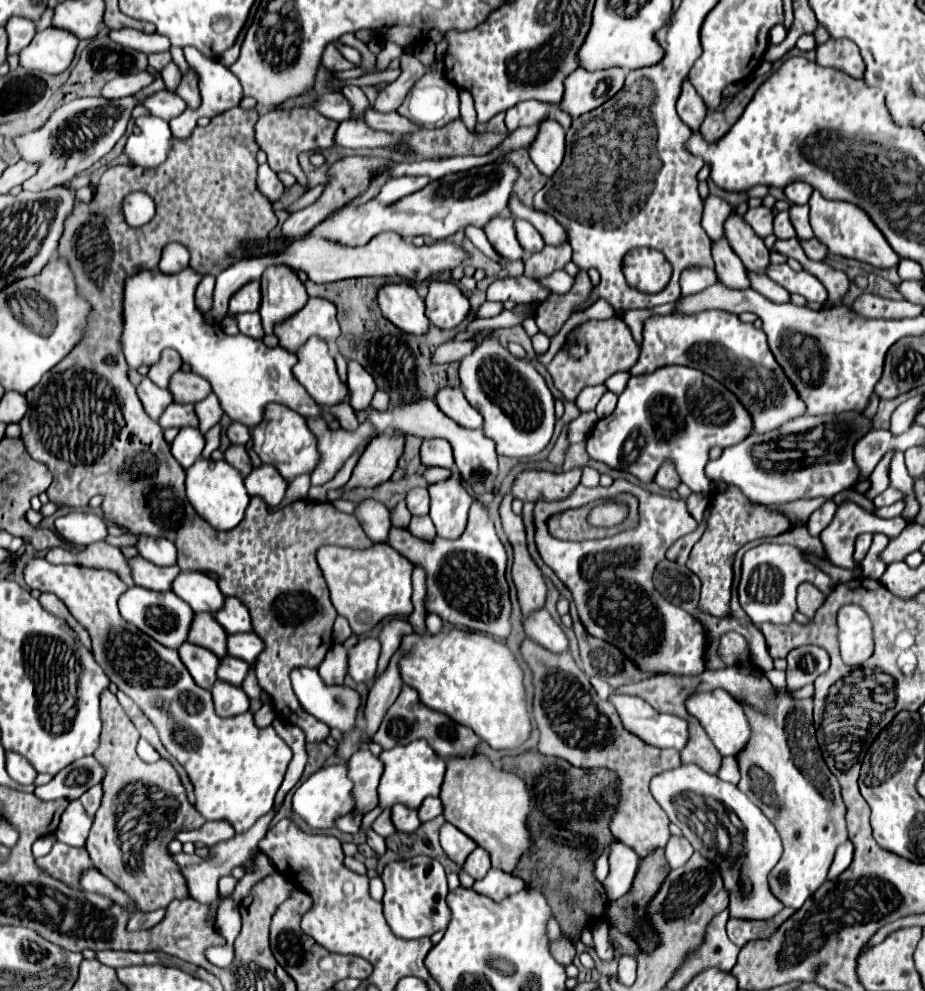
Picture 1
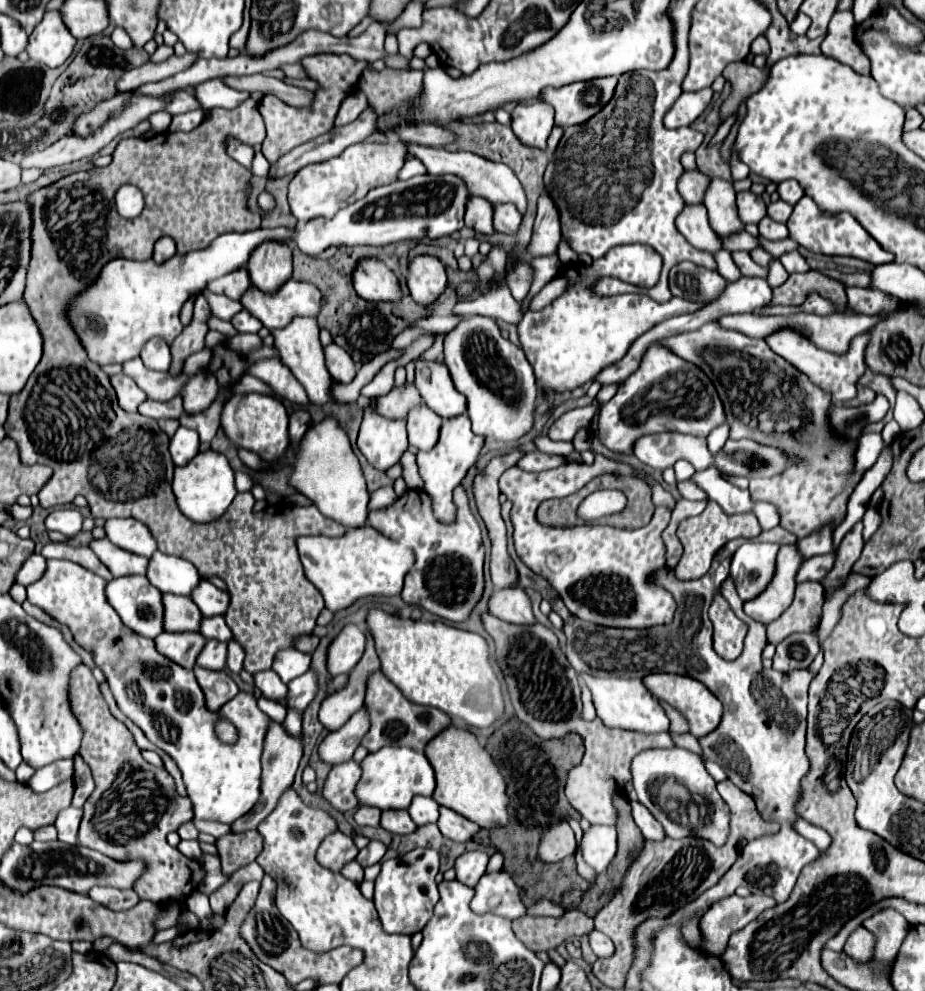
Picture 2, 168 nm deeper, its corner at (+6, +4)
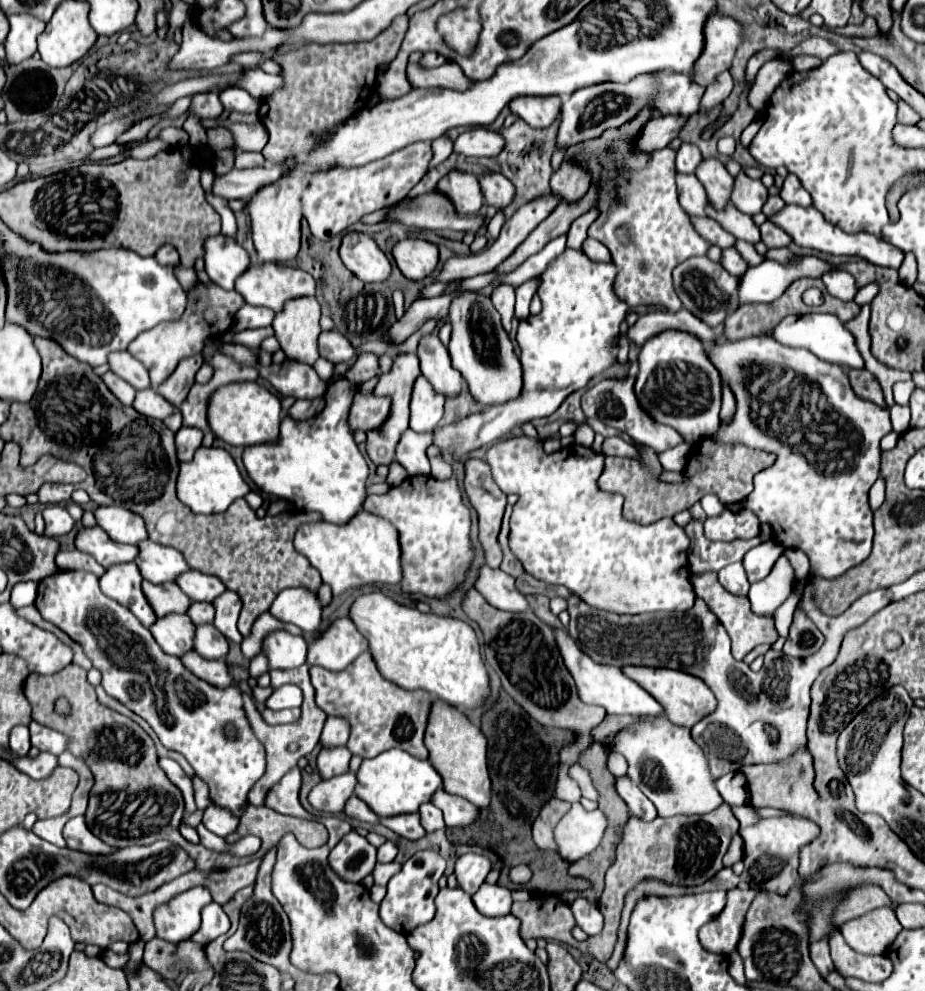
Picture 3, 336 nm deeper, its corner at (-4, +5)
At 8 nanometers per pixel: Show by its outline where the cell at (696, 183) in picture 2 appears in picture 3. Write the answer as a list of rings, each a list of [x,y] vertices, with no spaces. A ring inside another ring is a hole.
[[[684,143],[680,149],[678,149],[678,155],[676,155],[676,169],[678,173],[686,173],[686,175],[694,175],[698,165],[704,161],[700,149],[696,145],[690,145],[690,143]]]

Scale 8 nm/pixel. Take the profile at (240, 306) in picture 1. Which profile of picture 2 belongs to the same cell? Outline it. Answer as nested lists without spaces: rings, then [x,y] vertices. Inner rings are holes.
[[[242,268],[242,270],[234,270],[222,278],[216,278],[212,282],[206,284],[206,288],[214,294],[224,294],[232,300],[240,300],[240,296],[250,288],[250,276],[248,276],[248,270]]]

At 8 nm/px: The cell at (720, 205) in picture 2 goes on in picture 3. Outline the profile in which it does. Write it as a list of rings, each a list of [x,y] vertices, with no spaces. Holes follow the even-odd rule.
[[[704,159],[704,165],[696,171],[696,177],[706,187],[712,207],[716,211],[726,209],[734,189],[734,177],[726,171],[726,167],[716,159]]]

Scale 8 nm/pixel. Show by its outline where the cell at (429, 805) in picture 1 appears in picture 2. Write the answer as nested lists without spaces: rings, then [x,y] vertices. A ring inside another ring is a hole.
[[[414,796],[414,802],[408,808],[408,814],[416,822],[416,826],[424,826],[438,820],[438,804],[428,796]]]

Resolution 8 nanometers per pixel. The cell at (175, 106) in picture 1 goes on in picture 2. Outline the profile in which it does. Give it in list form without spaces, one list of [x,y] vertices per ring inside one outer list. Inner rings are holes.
[[[178,92],[174,94],[174,98],[170,98],[166,110],[176,116],[176,114],[184,114],[184,112],[192,112],[192,110],[198,110],[202,106],[198,106],[198,100],[194,98],[194,94],[188,94],[188,92]]]

